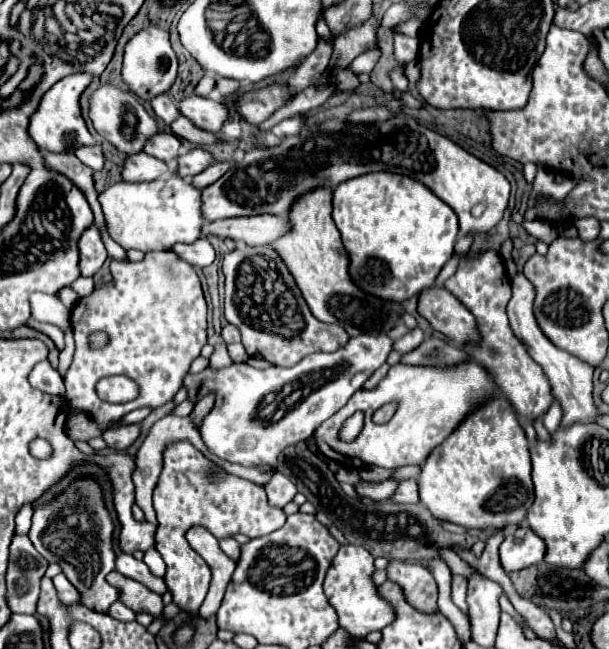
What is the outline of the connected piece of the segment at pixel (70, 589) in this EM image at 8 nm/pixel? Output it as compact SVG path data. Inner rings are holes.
M63 573L57 575L57 577L53 577L53 583L55 583L57 595L59 595L59 599L61 599L61 603L63 603L65 607L81 603L81 595L79 595L79 591L73 587L73 583L67 581L67 577L65 577Z

